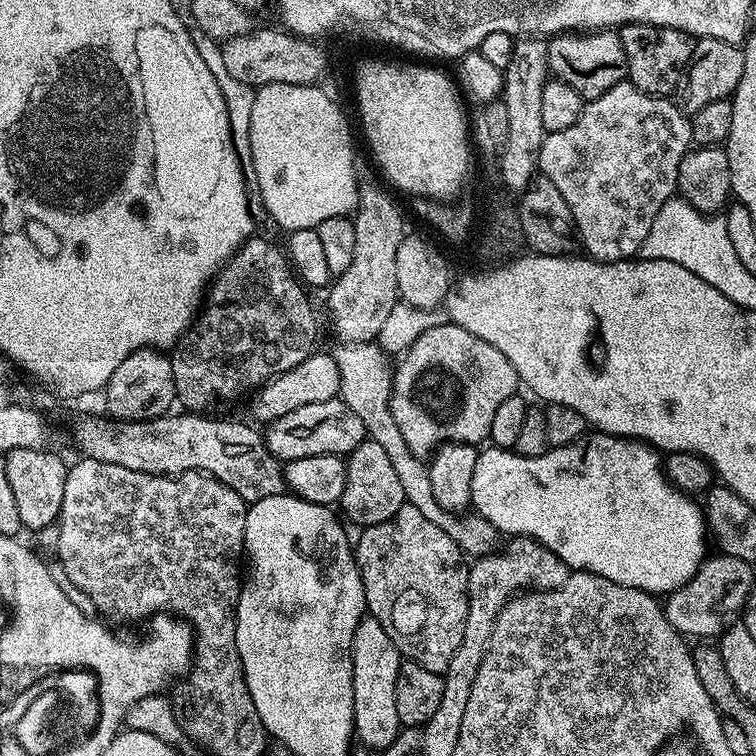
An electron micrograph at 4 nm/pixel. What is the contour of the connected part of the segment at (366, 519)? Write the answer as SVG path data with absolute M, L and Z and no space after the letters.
M365 438L346 457L346 490L342 490L338 505L343 519L353 520L359 526L369 528L378 522L386 522L386 518L394 518L405 502L402 481L398 479L398 473L394 471L386 450L382 450L378 442Z

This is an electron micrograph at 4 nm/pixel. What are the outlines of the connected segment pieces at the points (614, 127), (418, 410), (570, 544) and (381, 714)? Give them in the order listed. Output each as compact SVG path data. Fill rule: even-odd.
M625 82L606 90L606 94L587 101L582 114L578 114L578 122L566 126L566 130L547 133L538 153L538 168L543 176L554 182L554 186L558 186L562 198L566 198L566 206L570 206L570 214L576 223L579 243L584 243L583 251L594 260L605 262L630 260L639 253L642 242L646 242L646 234L650 234L650 226L654 226L654 218L658 215L658 210L662 210L662 206L666 206L666 202L677 195L678 166L692 147L692 121L676 103L666 96L651 96L641 88L635 88L631 82Z
M451 322L426 330L426 334L409 346L399 360L400 365L395 365L392 374L390 410L398 430L402 430L406 446L410 446L412 453L421 458L431 457L444 444L483 445L488 440L490 421L494 419L498 406L518 392L518 377L506 354L502 354L502 350L494 350L490 342L474 338L470 330L462 330L462 326Z
M605 432L585 434L561 448L549 448L540 457L522 457L513 450L488 446L474 462L471 507L493 524L497 533L505 532L508 538L528 536L558 554L569 570L593 572L649 594L655 593L655 588L664 588L665 593L678 590L690 582L709 555L704 514L694 501L668 480L661 453L651 444Z
M365 615L352 643L352 685L354 686L355 737L368 748L385 750L391 746L402 725L398 718L395 691L402 657L398 646L390 642L390 634L382 630L375 618Z

